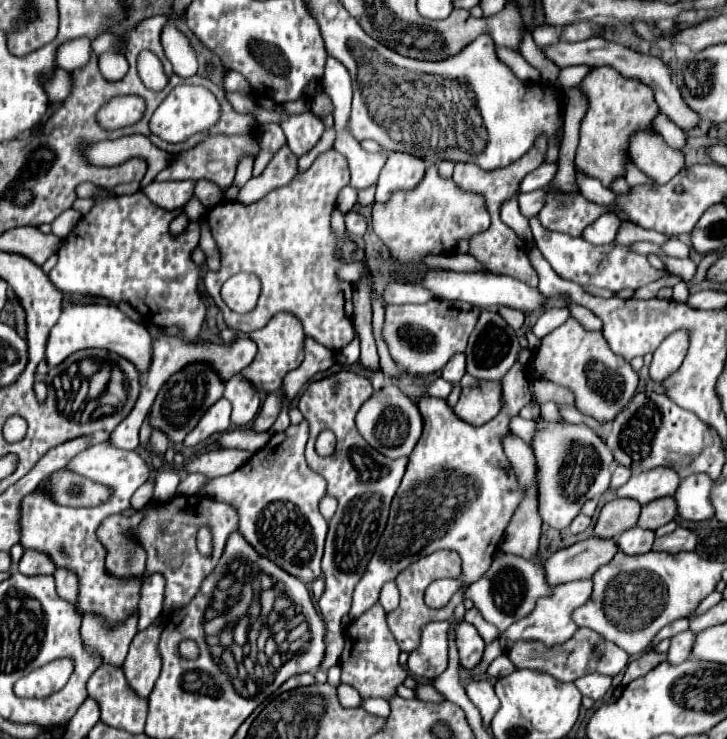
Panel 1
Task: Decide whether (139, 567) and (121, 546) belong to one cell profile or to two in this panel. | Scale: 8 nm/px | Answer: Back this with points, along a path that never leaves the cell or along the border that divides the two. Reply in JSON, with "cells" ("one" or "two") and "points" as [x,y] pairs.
{"cells":"one","points":[[132,557]]}

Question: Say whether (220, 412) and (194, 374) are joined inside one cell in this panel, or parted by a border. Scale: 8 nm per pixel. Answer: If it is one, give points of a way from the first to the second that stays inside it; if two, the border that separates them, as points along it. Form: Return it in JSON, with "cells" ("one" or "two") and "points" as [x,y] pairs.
{"cells":"two","points":[[180,446],[183,444],[185,437],[197,426],[201,417],[207,412],[207,409],[212,407],[223,396]]}

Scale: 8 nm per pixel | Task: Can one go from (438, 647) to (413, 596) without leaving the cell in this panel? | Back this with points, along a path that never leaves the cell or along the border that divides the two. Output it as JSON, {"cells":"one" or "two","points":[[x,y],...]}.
{"cells":"two","points":[[410,654],[419,646],[421,627],[424,627],[427,623],[432,622],[451,622]]}

